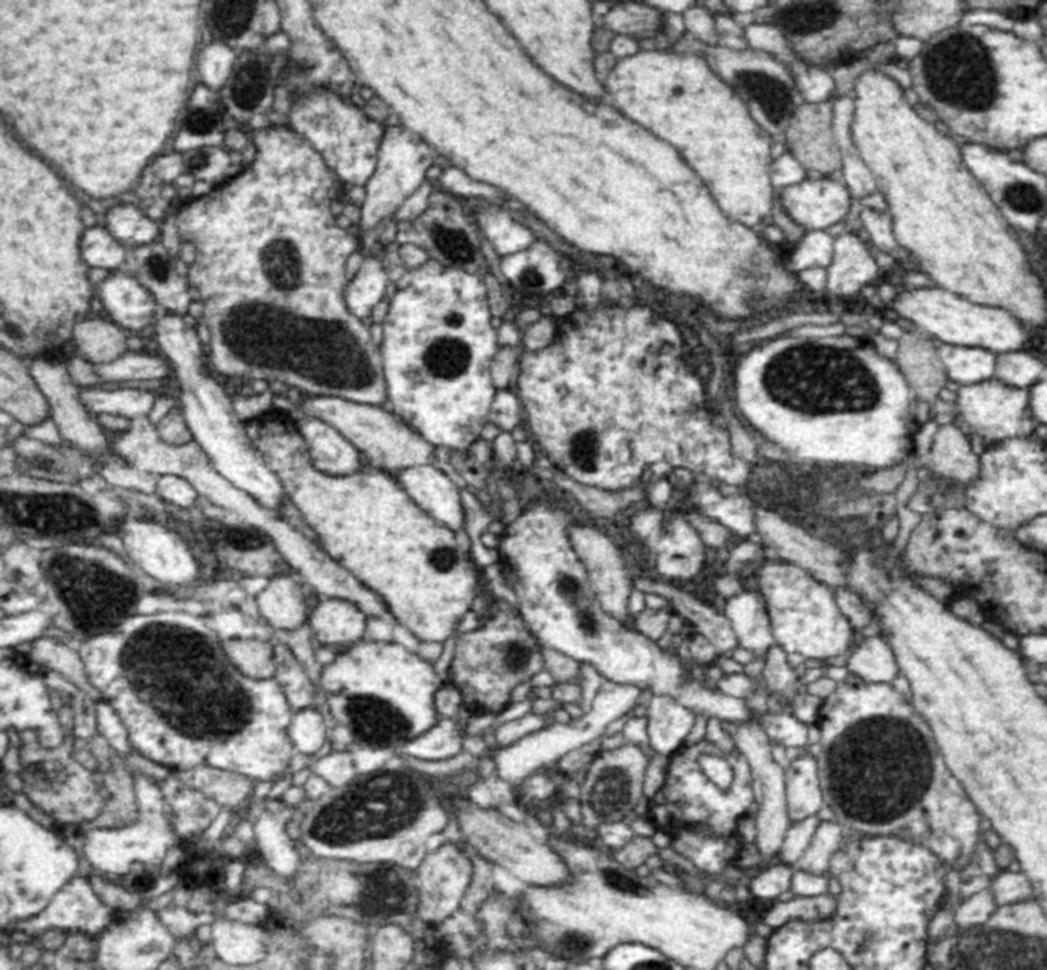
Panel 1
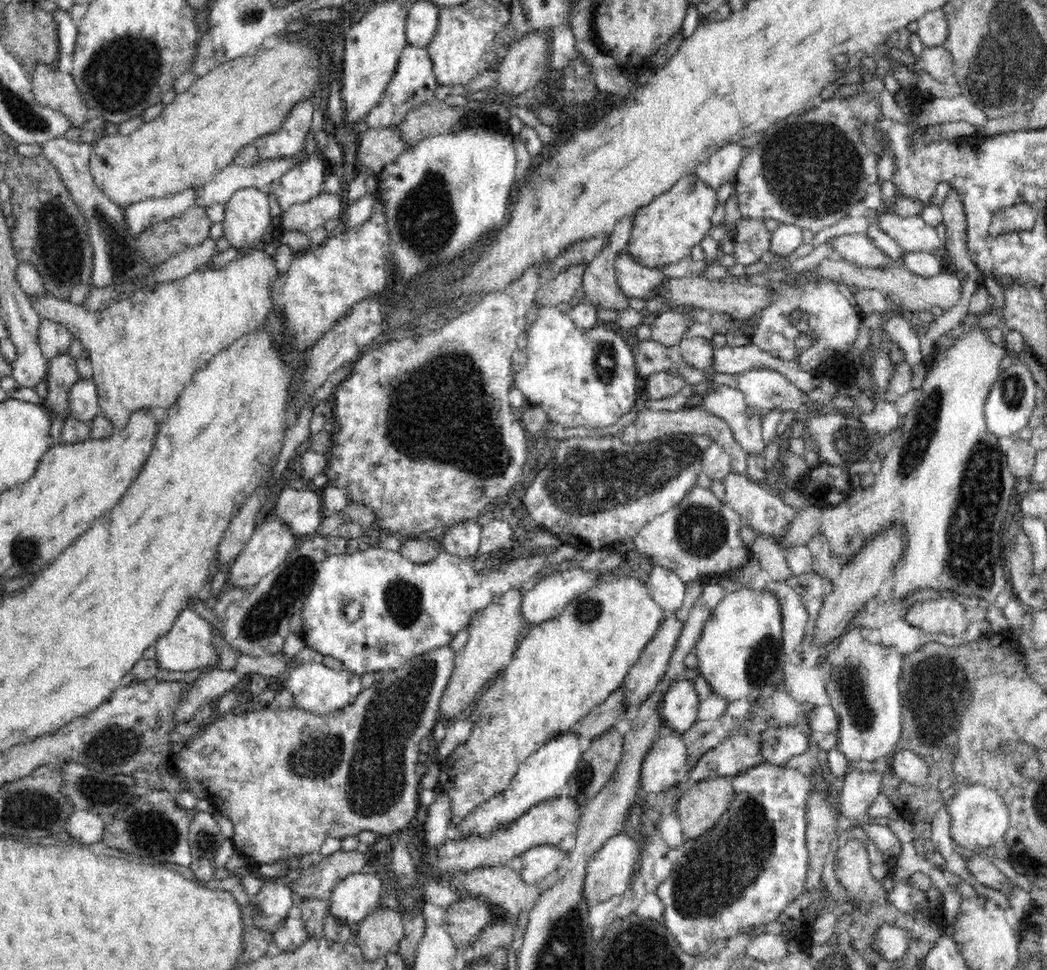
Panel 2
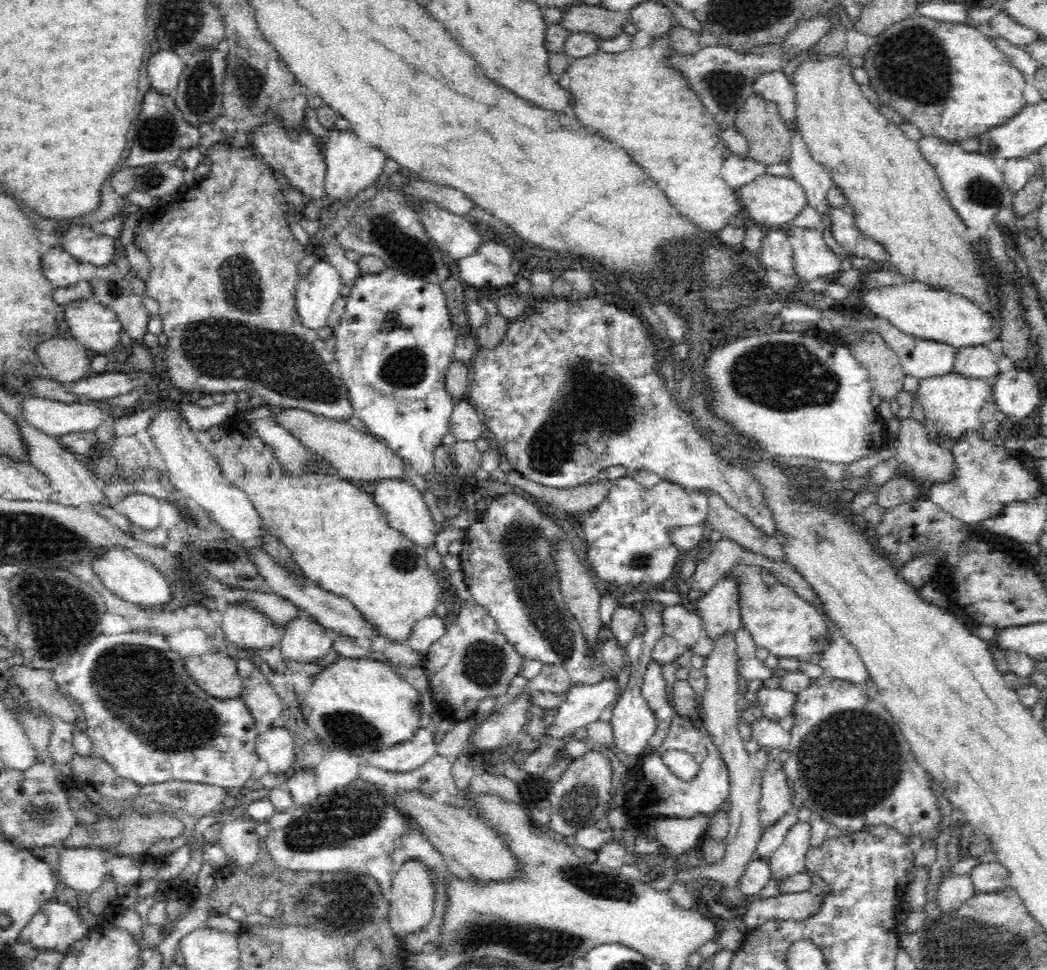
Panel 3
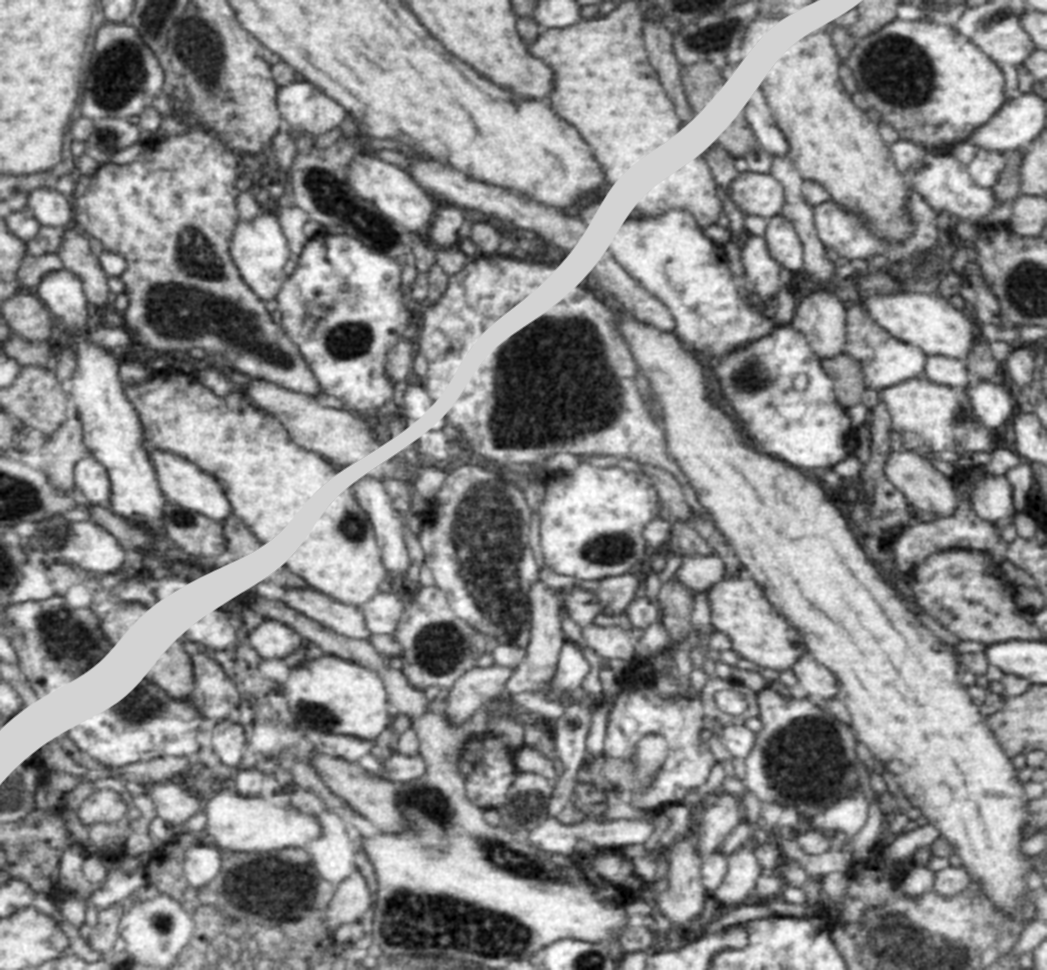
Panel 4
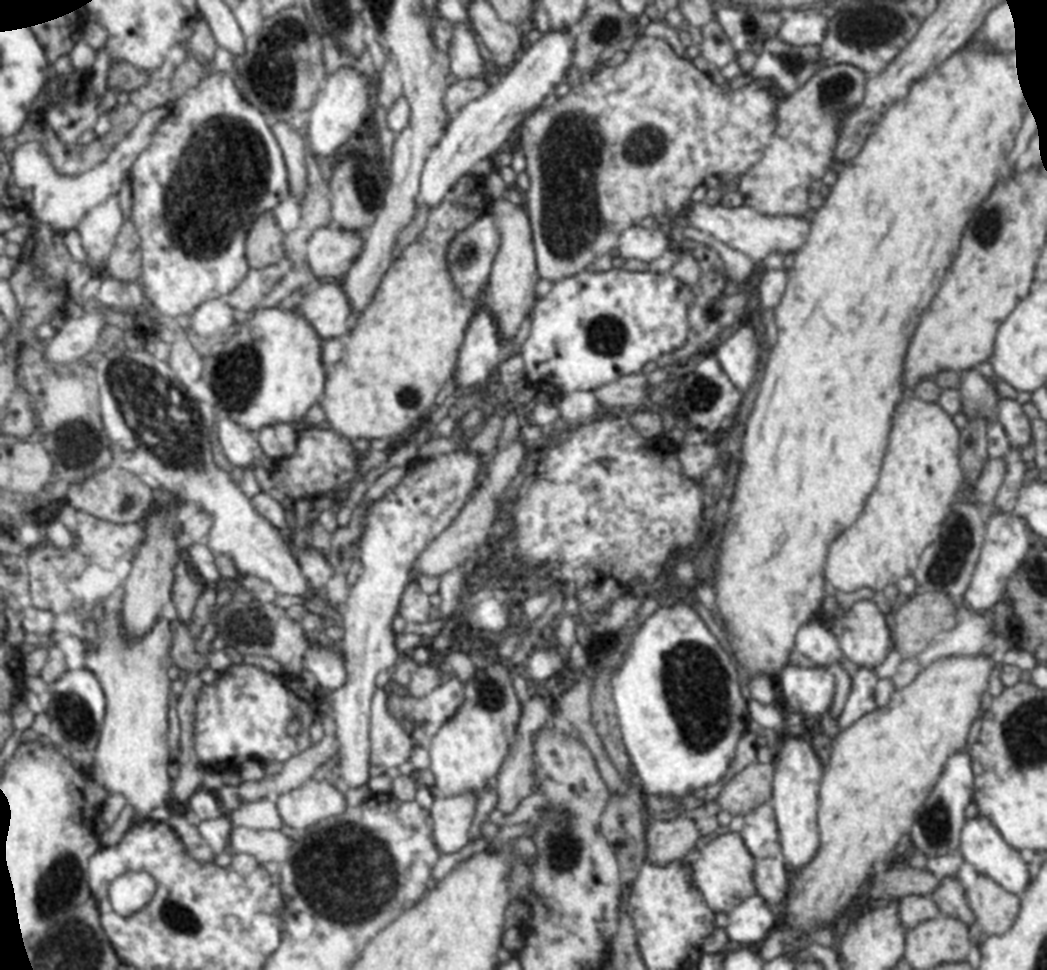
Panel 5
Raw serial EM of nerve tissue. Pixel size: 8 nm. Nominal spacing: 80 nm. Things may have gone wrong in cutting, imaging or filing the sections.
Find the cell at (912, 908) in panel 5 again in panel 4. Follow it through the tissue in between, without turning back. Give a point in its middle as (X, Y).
(1029, 215)

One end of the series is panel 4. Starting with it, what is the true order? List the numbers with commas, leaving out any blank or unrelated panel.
4, 2, 3, 1, 5

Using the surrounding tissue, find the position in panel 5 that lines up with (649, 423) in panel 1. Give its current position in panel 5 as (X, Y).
(605, 550)

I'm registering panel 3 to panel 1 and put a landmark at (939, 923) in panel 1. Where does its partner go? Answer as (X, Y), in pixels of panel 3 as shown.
(913, 916)

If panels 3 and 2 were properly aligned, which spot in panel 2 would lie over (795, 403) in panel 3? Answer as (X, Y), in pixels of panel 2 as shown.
(452, 211)

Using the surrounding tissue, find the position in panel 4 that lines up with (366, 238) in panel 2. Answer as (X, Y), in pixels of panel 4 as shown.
(729, 315)

